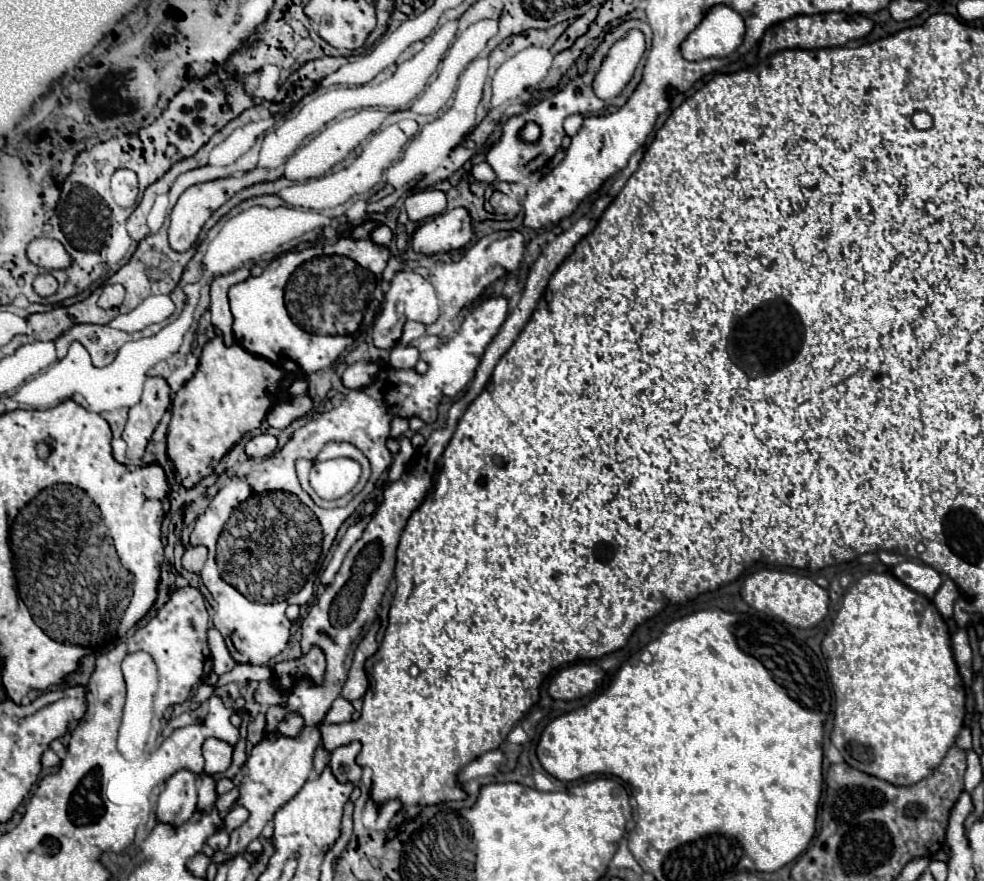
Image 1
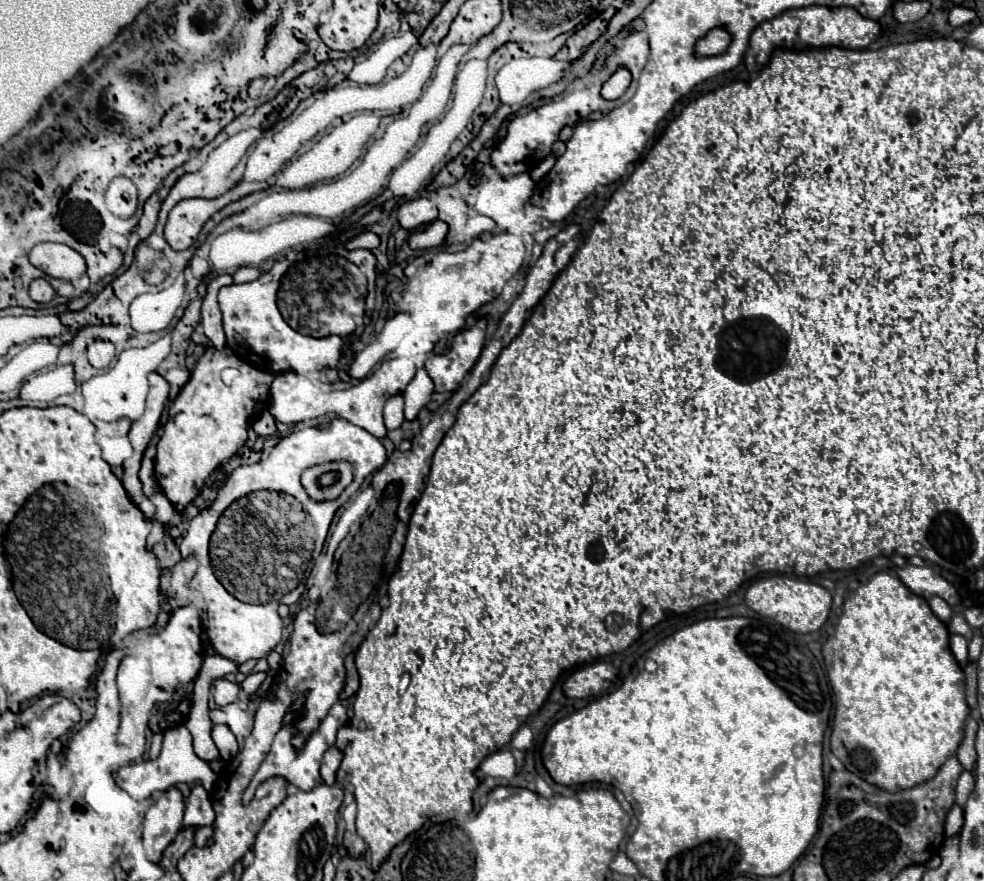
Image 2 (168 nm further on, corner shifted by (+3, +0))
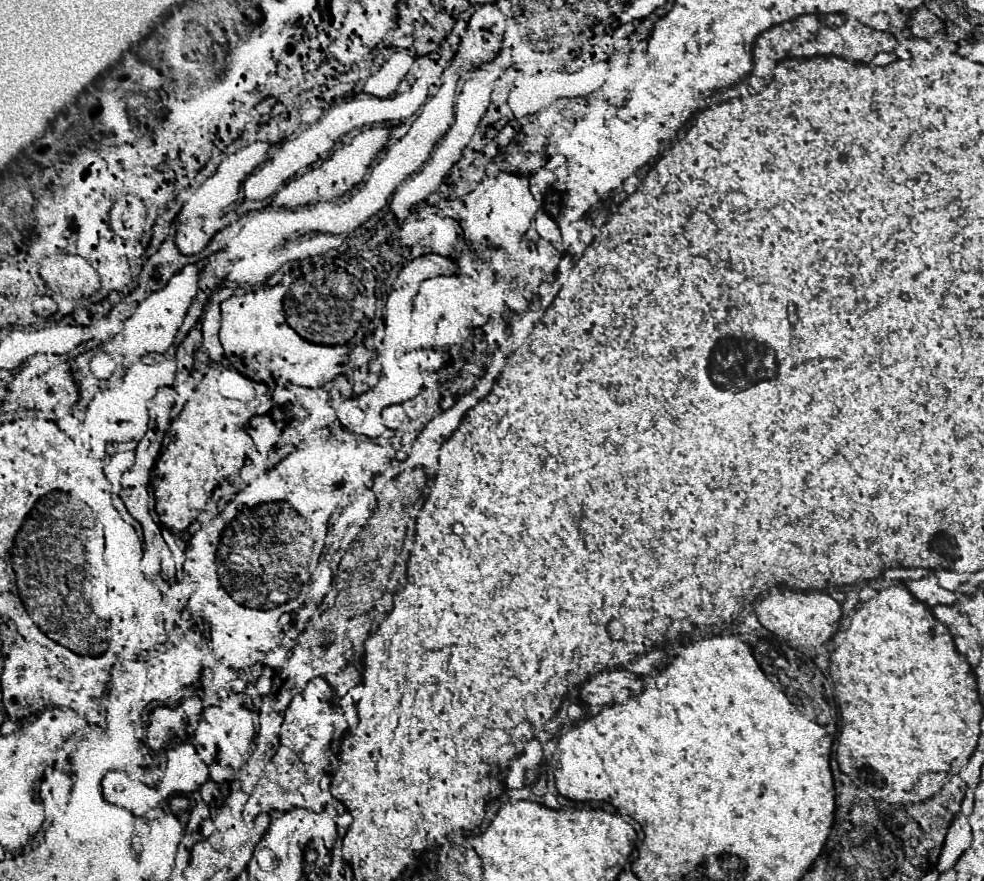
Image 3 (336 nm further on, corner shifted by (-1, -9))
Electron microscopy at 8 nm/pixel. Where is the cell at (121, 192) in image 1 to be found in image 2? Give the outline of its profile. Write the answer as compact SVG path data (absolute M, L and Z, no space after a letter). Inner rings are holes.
M117 177L111 181L107 195L105 195L107 209L121 219L129 219L137 211L137 189L131 179Z

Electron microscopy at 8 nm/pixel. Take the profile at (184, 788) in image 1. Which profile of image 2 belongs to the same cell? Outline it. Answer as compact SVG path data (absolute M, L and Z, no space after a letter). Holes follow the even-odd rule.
M171 787L147 811L143 819L143 849L151 863L159 863L165 847L181 829L185 803L181 791Z

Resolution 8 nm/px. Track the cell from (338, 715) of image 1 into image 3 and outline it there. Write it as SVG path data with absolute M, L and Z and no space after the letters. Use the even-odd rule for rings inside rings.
M313 678L307 688L293 698L291 706L285 710L279 750L267 762L259 784L247 800L245 818L255 818L261 810L271 812L273 808L285 810L303 806L309 810L321 810L325 806L319 780L327 764L327 742L339 738L339 734L349 726L343 716L343 708L329 698L329 693L335 693L335 690L331 690L331 686L327 687L323 678Z

